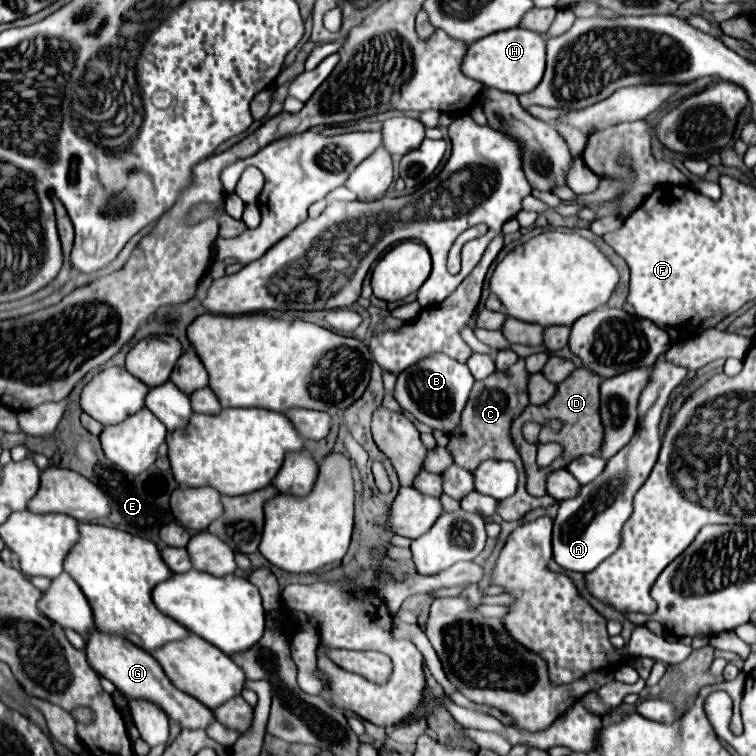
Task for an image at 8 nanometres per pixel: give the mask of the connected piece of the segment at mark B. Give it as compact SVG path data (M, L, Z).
M430 356L428 360L422 360L420 364L408 368L408 372L398 376L394 396L406 412L414 414L432 430L452 434L460 426L460 416L468 402L472 386L474 378L466 364L460 364L448 356Z

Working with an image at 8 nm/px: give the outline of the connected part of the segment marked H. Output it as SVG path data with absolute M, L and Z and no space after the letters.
M512 28L512 30L500 30L496 34L490 34L470 44L462 62L462 72L468 78L480 80L488 88L496 88L520 96L524 92L534 90L540 84L544 66L546 66L544 36L526 28Z

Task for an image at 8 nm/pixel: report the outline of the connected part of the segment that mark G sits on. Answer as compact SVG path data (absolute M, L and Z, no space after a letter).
M92 632L92 636L88 636L88 640L86 640L86 656L88 656L90 666L100 676L108 678L116 686L118 692L122 692L126 698L132 698L132 700L148 700L148 702L156 704L180 728L196 730L196 728L208 728L210 724L216 722L210 708L206 708L194 696L188 696L186 692L178 690L170 682L170 678L164 674L162 666L150 652L132 648L132 644L128 644L126 640L120 640L120 636L104 636L100 632Z

